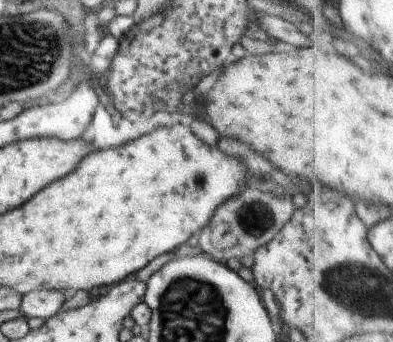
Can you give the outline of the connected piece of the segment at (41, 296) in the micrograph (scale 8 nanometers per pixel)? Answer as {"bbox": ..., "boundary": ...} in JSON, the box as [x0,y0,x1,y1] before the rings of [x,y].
{"bbox":[19,290,66,320],"boundary":[[[58,290],[33,291],[25,293],[20,300],[19,310],[29,319],[39,317],[42,320],[52,317],[66,299],[66,294]]]}

